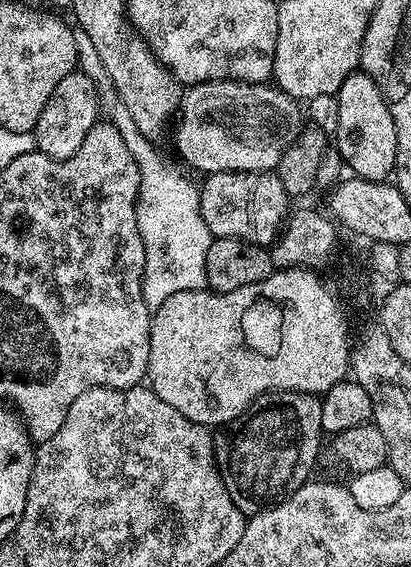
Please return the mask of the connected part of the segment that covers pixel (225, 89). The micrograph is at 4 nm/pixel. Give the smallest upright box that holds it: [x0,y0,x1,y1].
[176,79,304,173]

